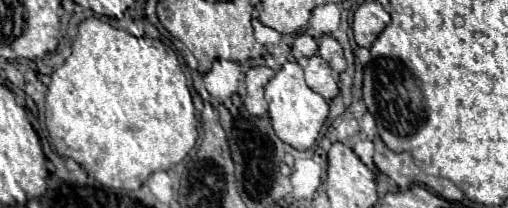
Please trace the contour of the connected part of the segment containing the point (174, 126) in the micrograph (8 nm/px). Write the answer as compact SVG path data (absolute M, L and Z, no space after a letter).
M106 16L88 17L78 25L70 57L50 77L44 105L46 129L58 155L74 159L104 187L140 189L150 173L168 171L194 147L196 115L176 52L158 39L138 39L112 25Z

